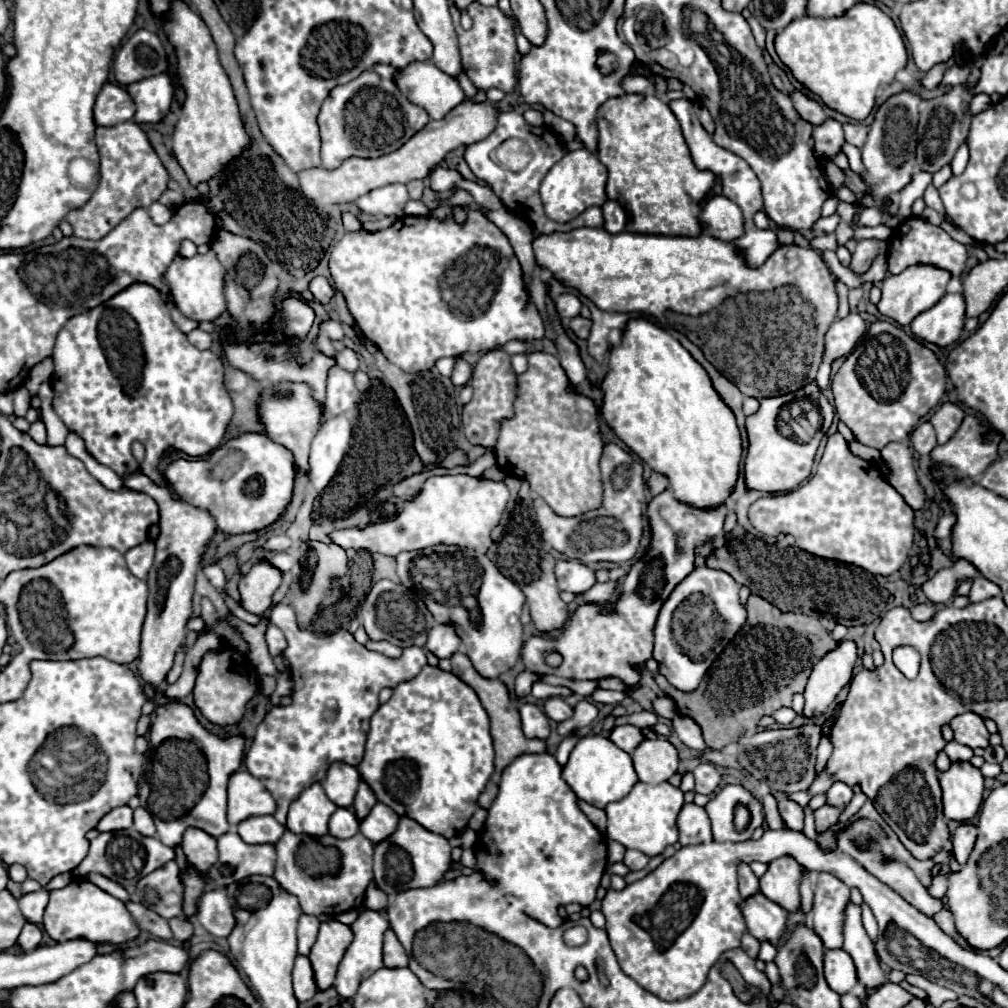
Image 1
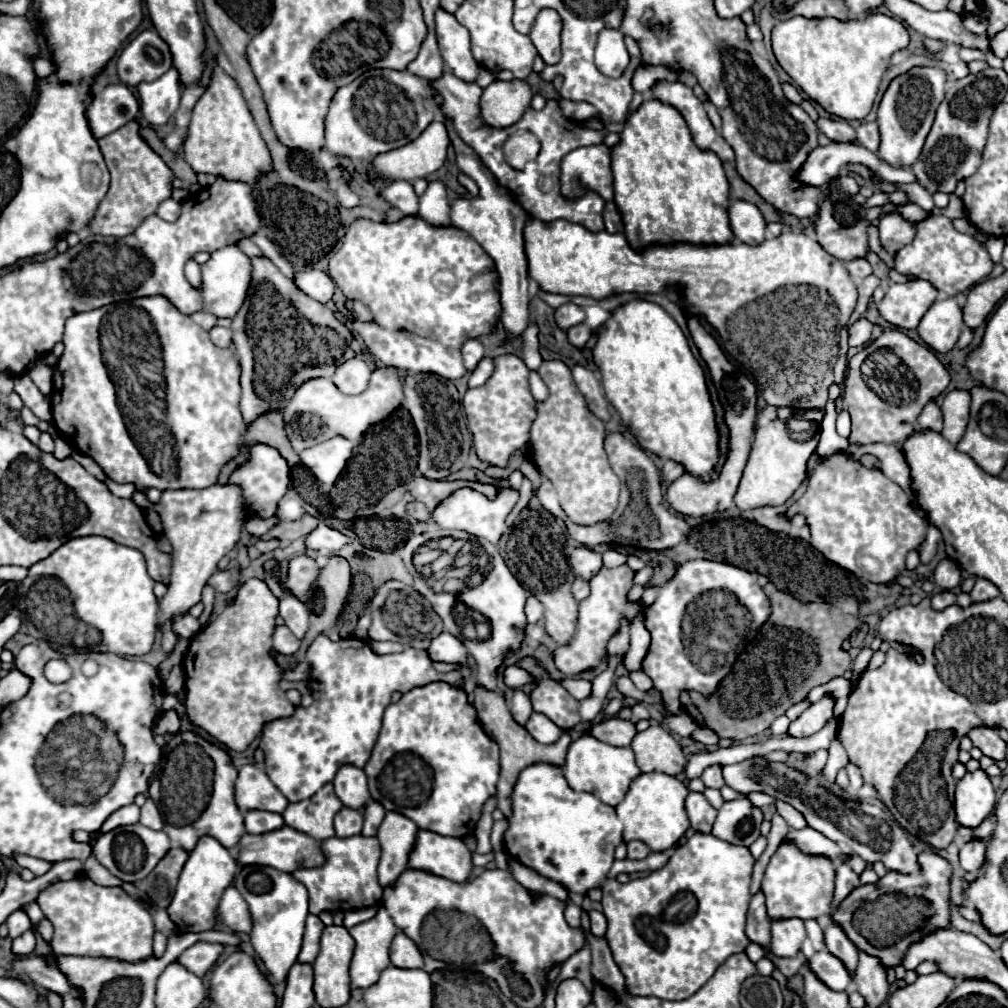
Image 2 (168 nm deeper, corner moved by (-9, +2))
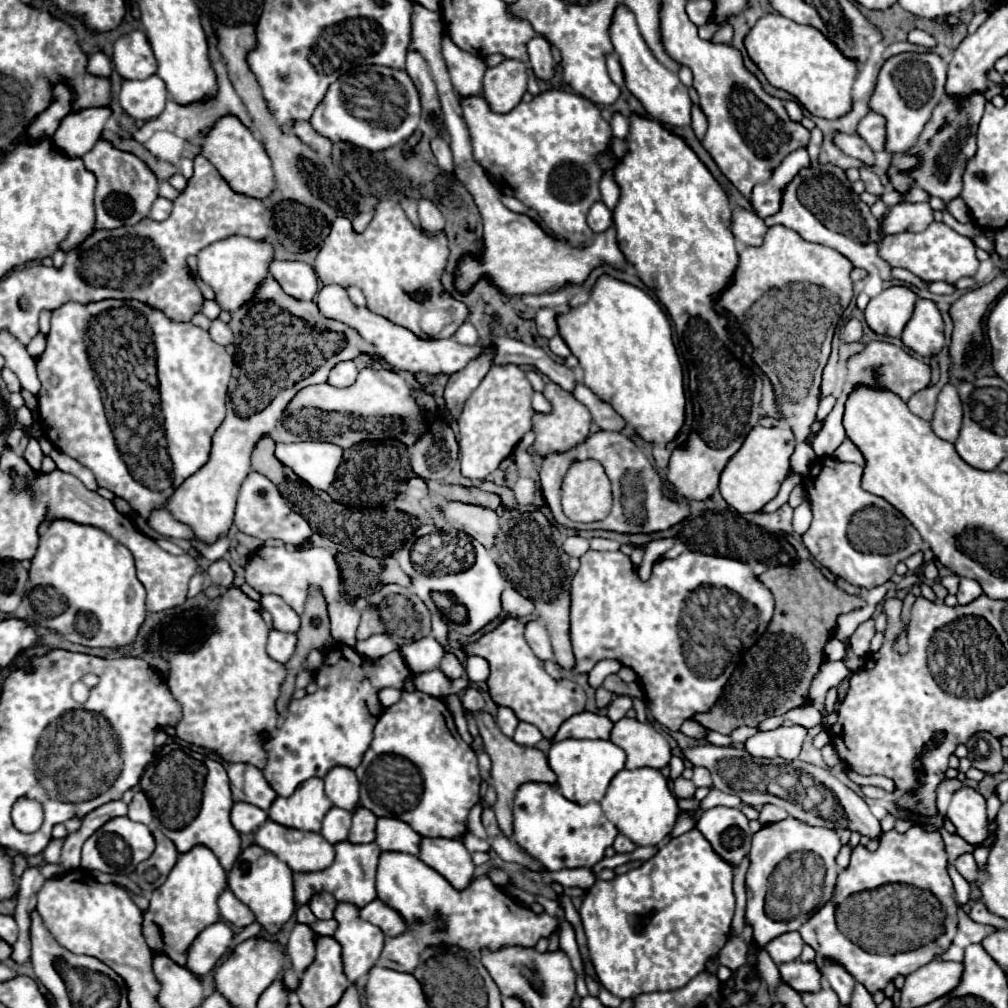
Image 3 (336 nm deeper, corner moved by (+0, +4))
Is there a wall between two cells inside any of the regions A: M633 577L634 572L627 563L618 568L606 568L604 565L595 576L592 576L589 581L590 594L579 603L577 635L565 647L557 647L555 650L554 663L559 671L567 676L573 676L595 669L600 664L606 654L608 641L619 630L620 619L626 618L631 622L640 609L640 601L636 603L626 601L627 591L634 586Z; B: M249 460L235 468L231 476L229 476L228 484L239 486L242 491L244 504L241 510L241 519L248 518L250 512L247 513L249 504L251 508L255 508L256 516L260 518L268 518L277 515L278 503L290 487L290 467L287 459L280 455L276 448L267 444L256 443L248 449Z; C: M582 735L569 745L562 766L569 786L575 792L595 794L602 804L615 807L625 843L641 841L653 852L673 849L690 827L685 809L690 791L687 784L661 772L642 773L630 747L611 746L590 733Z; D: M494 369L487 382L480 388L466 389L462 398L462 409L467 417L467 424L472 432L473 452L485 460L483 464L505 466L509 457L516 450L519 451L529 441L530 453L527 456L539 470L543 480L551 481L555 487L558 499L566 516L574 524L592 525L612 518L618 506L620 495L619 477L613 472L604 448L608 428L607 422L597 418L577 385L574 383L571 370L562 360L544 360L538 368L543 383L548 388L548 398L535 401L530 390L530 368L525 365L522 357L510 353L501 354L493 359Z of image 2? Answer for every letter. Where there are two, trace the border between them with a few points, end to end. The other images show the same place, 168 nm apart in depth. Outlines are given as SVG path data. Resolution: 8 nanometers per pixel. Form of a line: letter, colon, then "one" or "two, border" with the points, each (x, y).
A: one
B: one
C: two, border (642, 773), (630, 784), (626, 794), (616, 807)
D: two, border (536, 401), (535, 416), (528, 431), (528, 440)

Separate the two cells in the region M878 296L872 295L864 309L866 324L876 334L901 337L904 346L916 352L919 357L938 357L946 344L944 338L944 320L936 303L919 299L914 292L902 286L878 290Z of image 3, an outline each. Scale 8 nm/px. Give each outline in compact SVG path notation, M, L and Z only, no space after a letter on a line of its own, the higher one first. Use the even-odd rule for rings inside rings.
M897 285L878 292L876 298L871 296L863 311L866 324L876 334L899 338L919 298L908 288Z
M919 299L902 331L904 346L919 357L938 357L946 344L943 314L936 306L932 300Z

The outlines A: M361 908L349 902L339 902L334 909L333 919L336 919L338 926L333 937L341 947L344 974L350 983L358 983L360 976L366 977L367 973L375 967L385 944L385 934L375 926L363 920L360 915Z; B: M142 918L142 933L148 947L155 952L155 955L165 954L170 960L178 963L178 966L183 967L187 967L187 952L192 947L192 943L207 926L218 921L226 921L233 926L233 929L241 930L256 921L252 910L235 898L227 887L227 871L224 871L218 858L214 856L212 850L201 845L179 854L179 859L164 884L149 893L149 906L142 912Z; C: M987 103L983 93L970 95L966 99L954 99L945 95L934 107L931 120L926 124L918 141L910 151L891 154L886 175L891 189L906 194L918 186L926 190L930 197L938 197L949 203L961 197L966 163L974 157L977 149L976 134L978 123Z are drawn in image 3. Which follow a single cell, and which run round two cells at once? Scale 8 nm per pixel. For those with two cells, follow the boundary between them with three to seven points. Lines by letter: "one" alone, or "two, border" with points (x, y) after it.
A: one
B: two, border (227, 887), (216, 900), (218, 916), (221, 920)
C: two, border (909, 151), (915, 153), (920, 158), (919, 165), (910, 173), (915, 185)

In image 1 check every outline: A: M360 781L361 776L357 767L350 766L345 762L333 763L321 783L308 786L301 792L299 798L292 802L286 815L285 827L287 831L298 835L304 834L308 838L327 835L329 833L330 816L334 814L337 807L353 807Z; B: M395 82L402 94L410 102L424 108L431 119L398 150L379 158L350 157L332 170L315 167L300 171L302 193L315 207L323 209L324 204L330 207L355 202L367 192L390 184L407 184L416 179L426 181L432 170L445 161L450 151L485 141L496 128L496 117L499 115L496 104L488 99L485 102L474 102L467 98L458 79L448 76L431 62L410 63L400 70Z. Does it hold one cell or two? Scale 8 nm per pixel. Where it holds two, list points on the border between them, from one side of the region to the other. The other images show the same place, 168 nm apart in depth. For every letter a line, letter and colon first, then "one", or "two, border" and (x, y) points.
A: two, border (321, 783), (325, 795), (337, 806)
B: two, border (466, 99), (459, 102), (445, 116), (439, 119), (431, 119)

